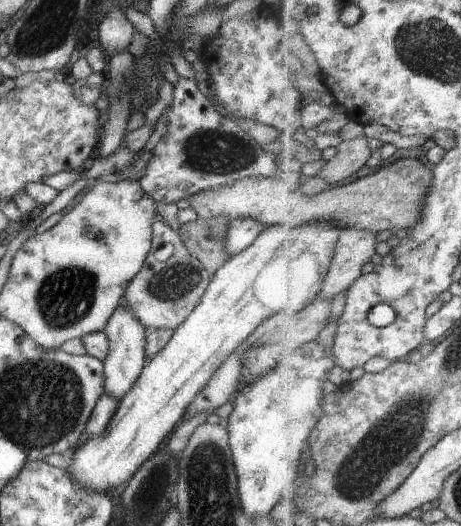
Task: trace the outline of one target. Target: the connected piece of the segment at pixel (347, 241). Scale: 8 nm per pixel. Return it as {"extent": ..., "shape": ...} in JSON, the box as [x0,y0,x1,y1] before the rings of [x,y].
{"extent":[320,228,377,301],"shape":[[[347,228],[336,247],[320,296],[331,301],[340,291],[349,290],[361,276],[361,269],[375,257],[377,235],[369,230]]]}

